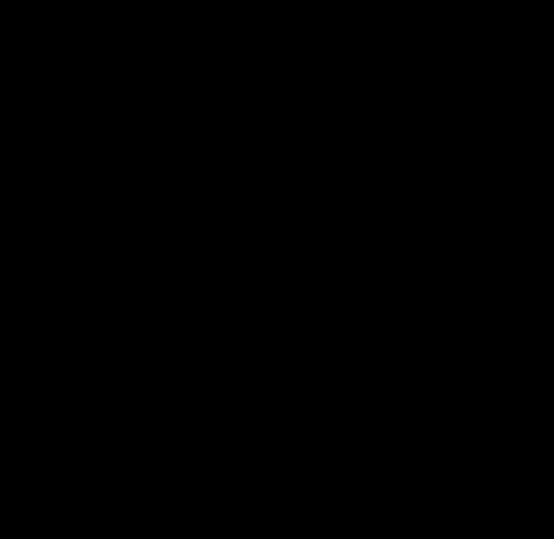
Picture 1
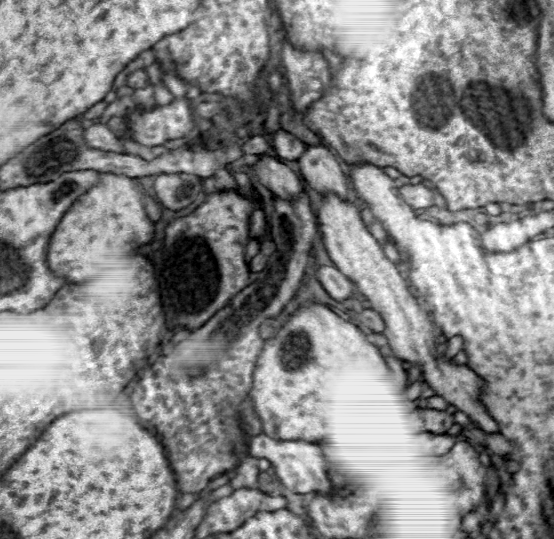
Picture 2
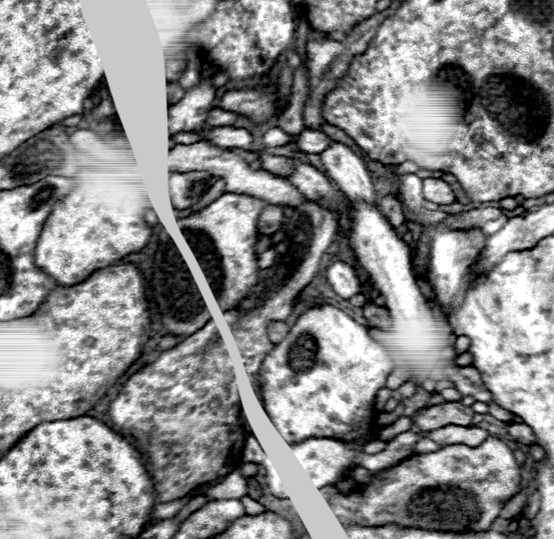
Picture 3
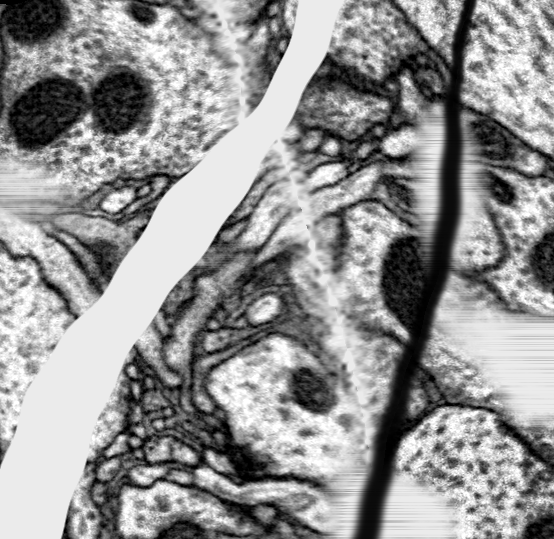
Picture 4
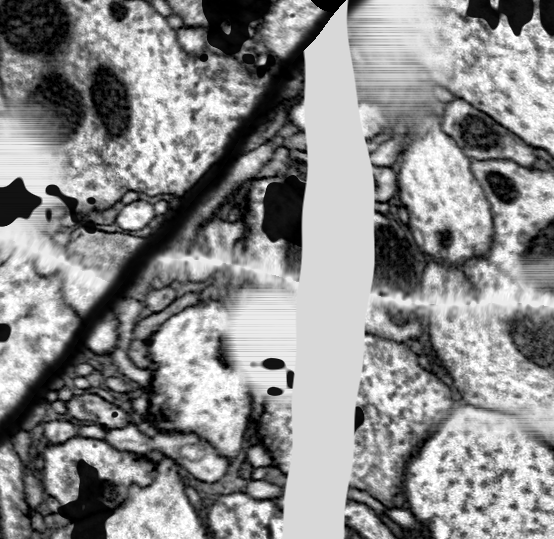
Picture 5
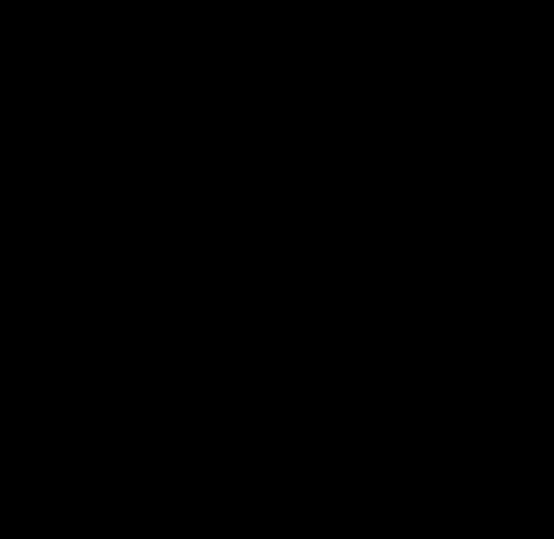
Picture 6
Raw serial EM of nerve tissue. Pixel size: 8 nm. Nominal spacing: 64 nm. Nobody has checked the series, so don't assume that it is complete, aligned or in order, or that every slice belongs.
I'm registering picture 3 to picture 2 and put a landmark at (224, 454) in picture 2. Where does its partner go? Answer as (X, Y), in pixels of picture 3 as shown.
(211, 458)

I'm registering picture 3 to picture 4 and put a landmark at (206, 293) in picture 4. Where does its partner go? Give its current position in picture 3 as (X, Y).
(395, 265)

